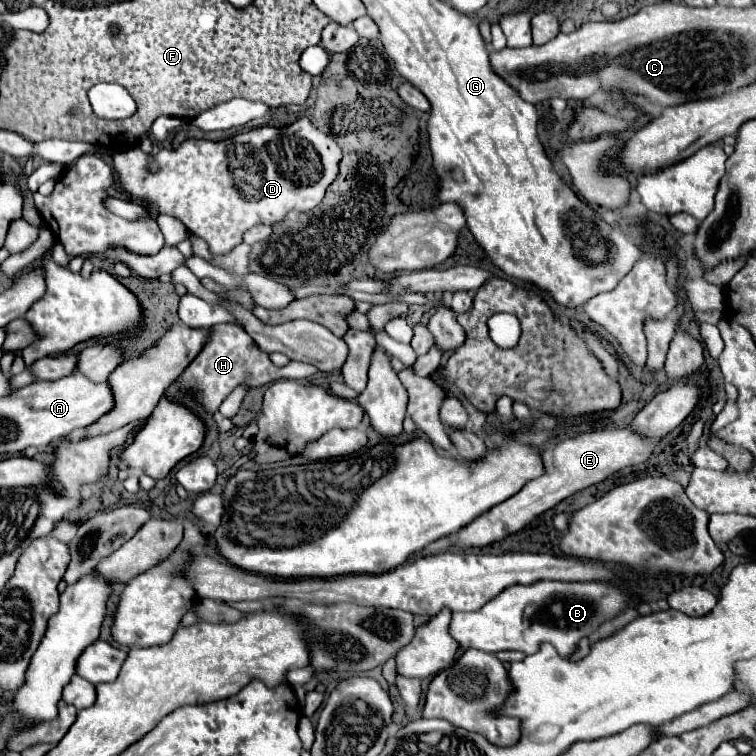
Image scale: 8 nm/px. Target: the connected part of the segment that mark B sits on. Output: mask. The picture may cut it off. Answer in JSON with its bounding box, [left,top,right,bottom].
[449,582,627,656]

